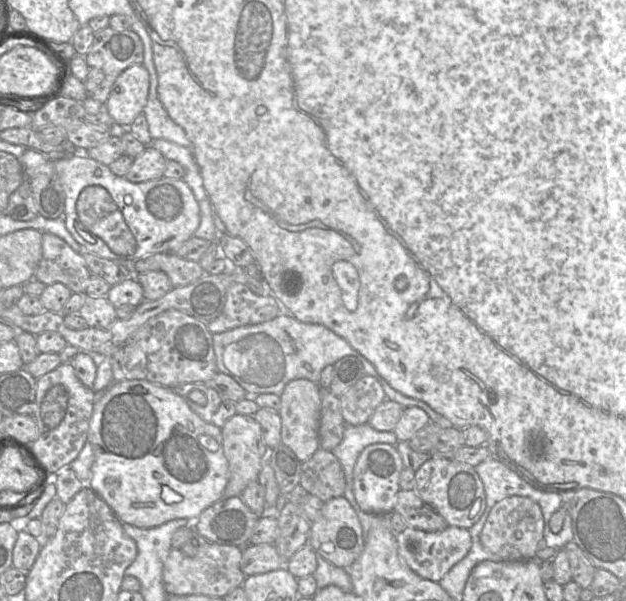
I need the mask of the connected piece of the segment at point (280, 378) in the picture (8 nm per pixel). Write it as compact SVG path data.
M278 316L256 325L240 326L225 332L212 334L213 346L219 372L234 379L247 393L247 397L270 393L279 397L292 380L308 379L319 383L322 370L327 365L346 356L356 357L367 375L375 377L382 385L386 398L405 408L419 407L429 416L431 422L448 425L444 417L421 400L407 397L393 389L382 378L374 366L342 337L323 325L303 323L292 317Z

